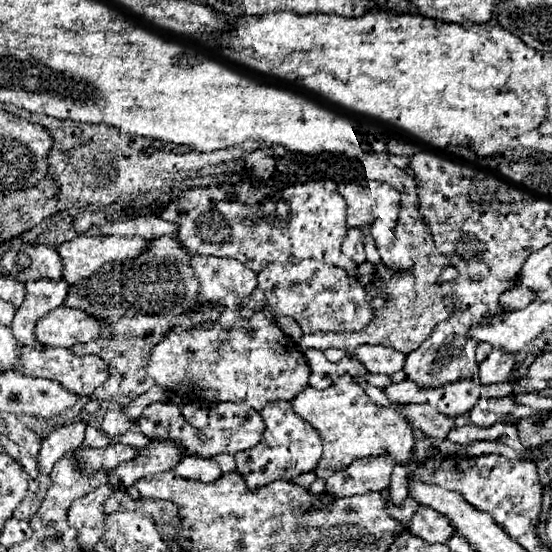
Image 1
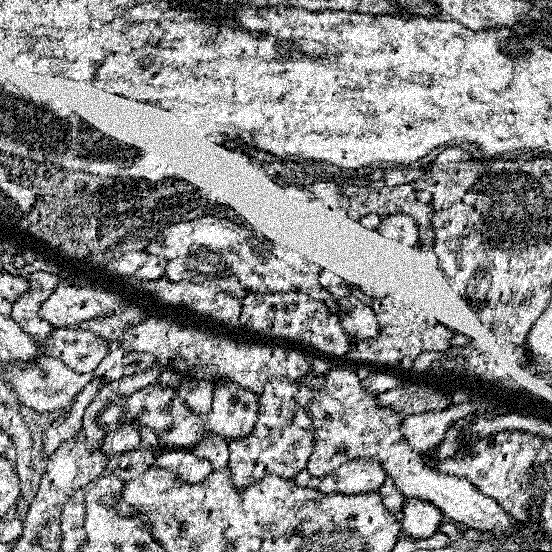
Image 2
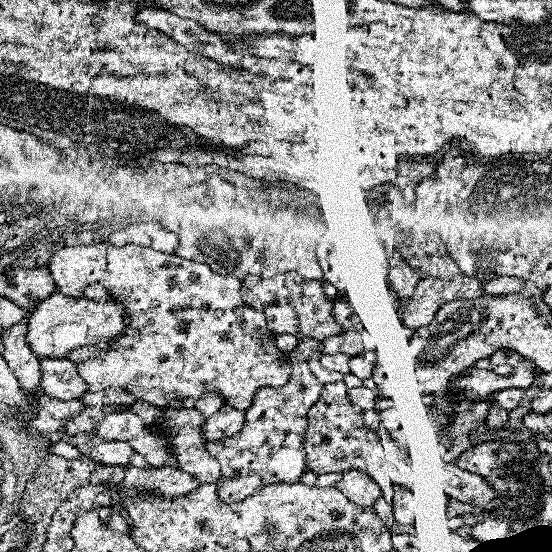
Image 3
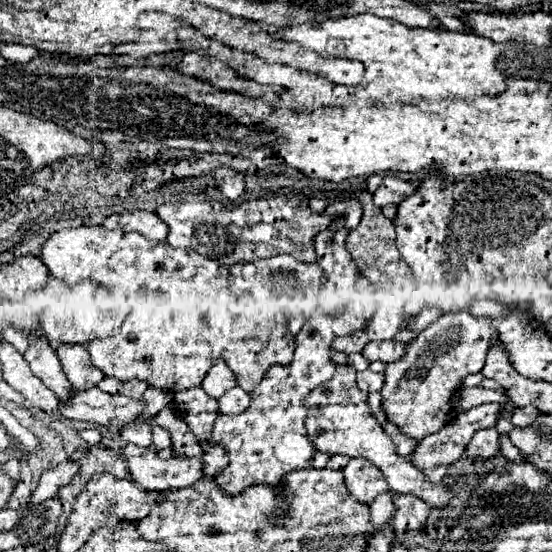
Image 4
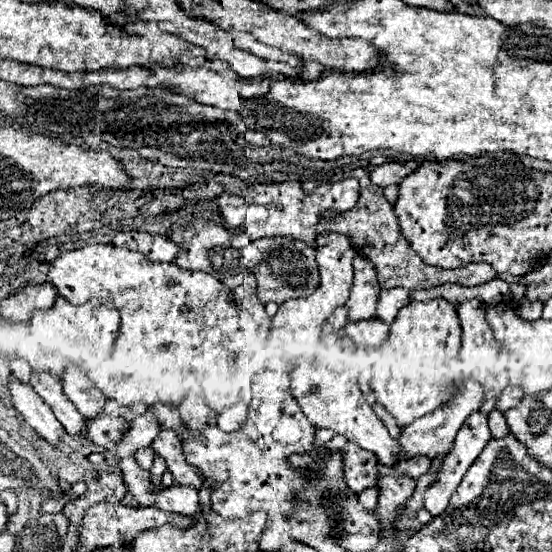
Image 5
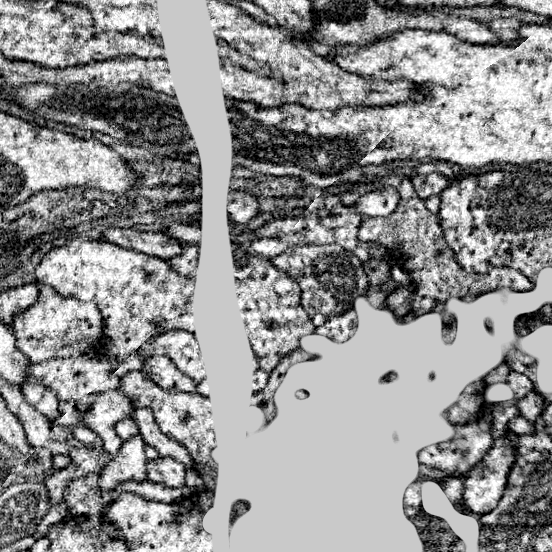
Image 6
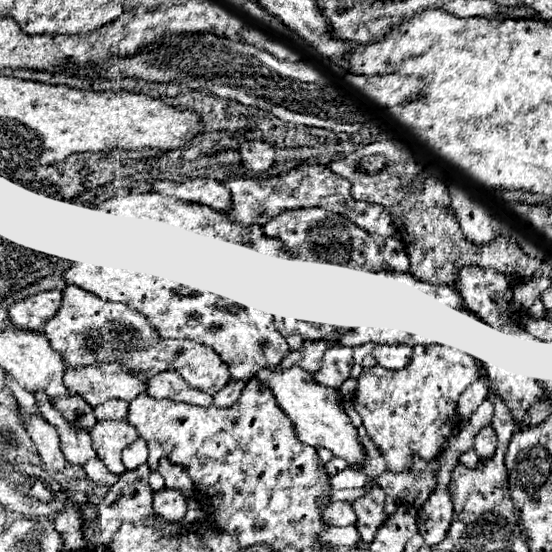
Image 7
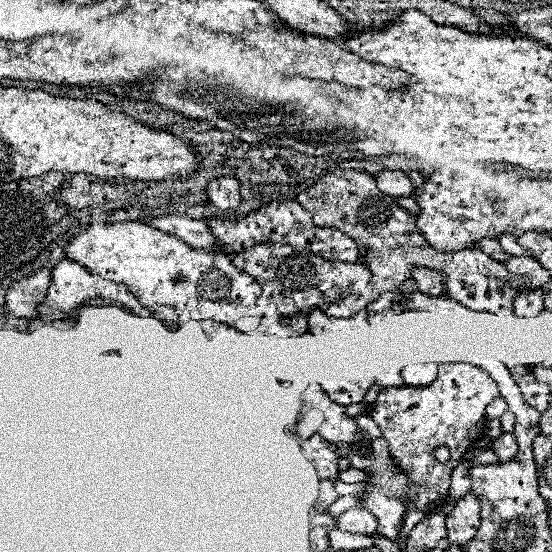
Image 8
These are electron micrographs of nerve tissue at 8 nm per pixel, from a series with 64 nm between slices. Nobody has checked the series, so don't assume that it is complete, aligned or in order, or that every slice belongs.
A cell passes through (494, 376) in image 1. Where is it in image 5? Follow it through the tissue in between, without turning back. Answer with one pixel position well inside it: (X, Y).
(434, 435)

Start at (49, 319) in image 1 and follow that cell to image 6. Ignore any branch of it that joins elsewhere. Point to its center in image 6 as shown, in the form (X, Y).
(52, 328)

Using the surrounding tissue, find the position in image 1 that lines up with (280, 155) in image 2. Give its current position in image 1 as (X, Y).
(307, 157)

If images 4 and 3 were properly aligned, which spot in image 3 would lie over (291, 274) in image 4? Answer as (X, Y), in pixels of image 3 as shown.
(298, 289)

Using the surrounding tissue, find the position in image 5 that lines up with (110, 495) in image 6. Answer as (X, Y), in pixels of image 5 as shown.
(129, 526)

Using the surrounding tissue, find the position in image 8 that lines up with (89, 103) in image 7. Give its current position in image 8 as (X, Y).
(66, 115)

